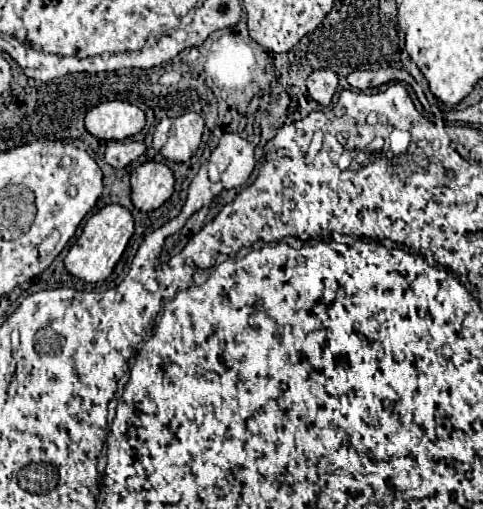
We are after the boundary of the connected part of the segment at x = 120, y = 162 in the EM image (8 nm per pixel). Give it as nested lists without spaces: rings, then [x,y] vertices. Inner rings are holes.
[[[110,141],[106,147],[106,163],[112,167],[128,167],[146,151],[142,141]]]

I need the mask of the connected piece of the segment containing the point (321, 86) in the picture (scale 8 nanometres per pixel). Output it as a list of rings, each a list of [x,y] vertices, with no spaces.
[[[320,69],[320,71],[314,71],[306,83],[308,83],[308,93],[312,95],[312,99],[328,107],[338,87],[338,75],[330,69]]]

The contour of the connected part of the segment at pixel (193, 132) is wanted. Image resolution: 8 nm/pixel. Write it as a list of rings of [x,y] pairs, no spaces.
[[[190,111],[180,117],[166,117],[154,129],[154,149],[166,159],[182,163],[188,161],[200,147],[204,131],[202,115]]]

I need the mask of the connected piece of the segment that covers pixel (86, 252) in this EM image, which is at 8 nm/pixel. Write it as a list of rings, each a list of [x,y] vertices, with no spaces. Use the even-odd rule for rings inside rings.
[[[122,205],[102,207],[100,211],[96,211],[86,221],[82,235],[70,247],[70,251],[68,251],[66,259],[64,259],[68,273],[82,279],[82,281],[86,281],[86,283],[104,281],[112,273],[116,263],[120,261],[132,233],[134,233],[134,215],[130,213],[130,209],[126,209]]]

